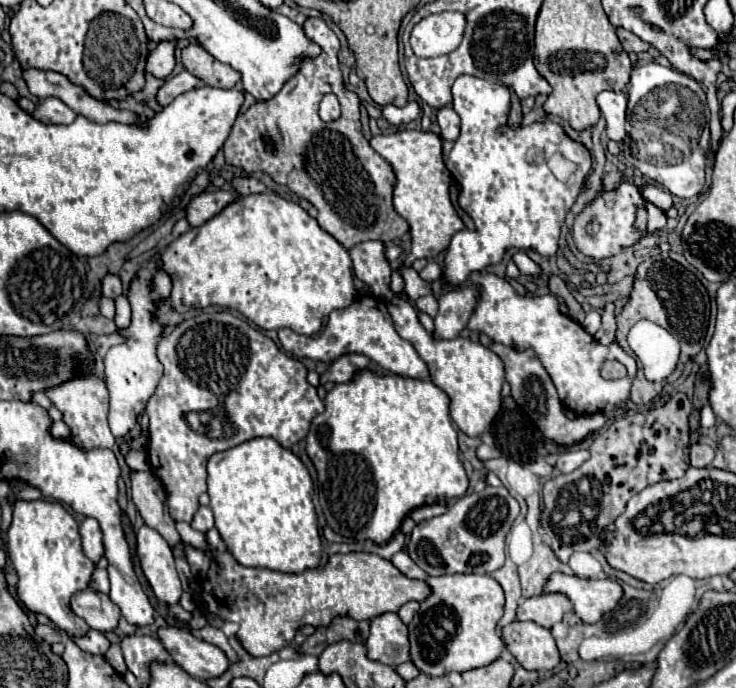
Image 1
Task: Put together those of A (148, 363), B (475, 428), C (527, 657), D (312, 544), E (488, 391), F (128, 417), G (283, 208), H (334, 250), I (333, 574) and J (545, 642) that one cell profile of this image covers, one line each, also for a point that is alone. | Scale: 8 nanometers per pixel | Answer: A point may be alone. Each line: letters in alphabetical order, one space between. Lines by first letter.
A F
B E
C J
D
G H
I

